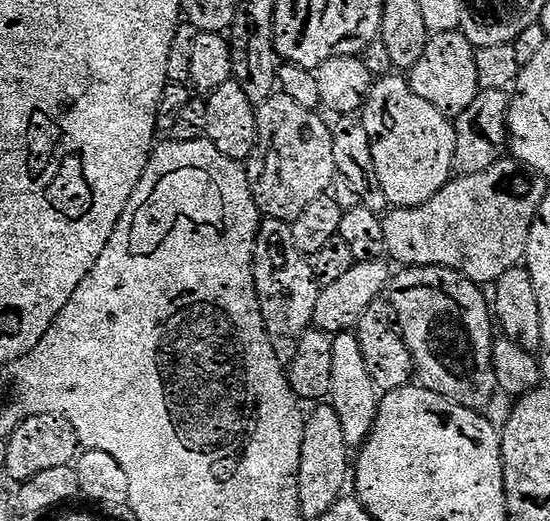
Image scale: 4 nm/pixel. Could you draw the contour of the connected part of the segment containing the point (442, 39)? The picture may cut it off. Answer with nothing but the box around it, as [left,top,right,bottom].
[409,30,481,118]

